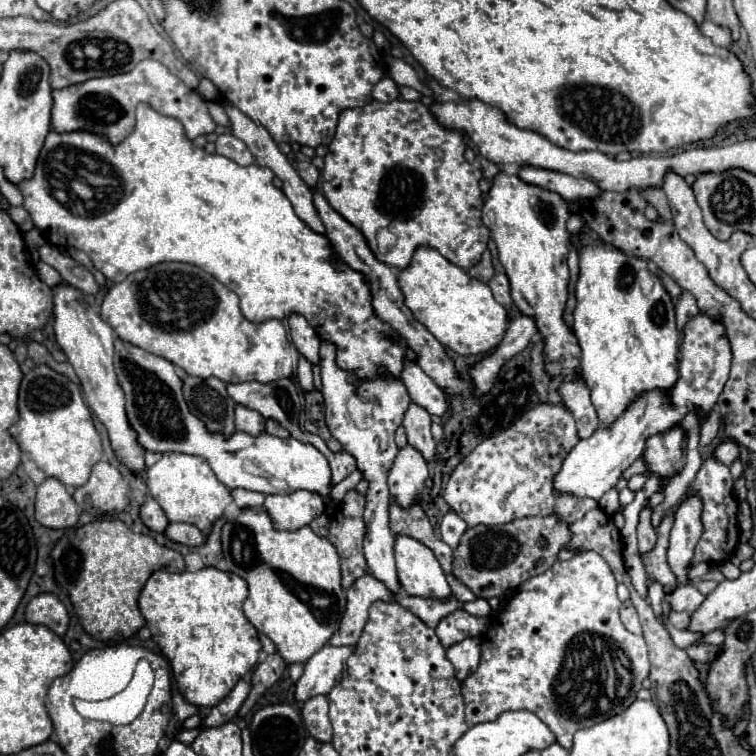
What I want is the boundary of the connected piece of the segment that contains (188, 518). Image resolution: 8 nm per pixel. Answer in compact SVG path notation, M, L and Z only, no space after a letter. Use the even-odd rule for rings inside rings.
M167 453L145 471L145 479L151 497L163 507L169 521L191 523L201 531L211 527L231 503L231 491L215 477L209 463L197 455Z

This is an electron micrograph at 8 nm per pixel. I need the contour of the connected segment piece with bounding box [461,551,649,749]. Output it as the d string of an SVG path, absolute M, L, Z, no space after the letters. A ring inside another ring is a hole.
M585 551L569 561L555 561L543 575L531 577L519 585L503 613L499 613L497 633L483 645L481 663L463 683L467 725L495 721L505 711L527 709L535 713L555 733L557 743L571 749L575 731L605 721L637 699L643 679L649 675L649 659L645 639L629 633L619 619L621 601L617 597L617 581L595 551ZM521 649L521 661L511 661L507 651Z

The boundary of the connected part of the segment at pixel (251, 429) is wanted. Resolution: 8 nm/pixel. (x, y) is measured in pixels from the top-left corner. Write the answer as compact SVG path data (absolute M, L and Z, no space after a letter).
M237 405L235 407L235 427L239 431L245 431L245 433L261 433L265 431L265 419L261 413L249 409L249 407L243 407L243 405Z

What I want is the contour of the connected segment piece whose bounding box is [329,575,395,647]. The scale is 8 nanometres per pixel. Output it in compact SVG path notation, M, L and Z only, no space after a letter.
M371 575L359 577L347 589L347 611L329 643L335 647L355 645L367 623L367 611L375 601L395 601L395 595Z

